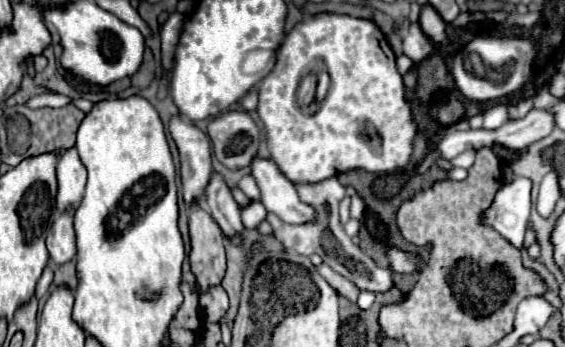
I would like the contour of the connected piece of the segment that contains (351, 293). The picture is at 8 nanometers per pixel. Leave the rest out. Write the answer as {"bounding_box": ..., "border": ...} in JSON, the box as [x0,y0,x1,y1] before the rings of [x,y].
{"bounding_box":[319,263,361,301],"border":[[[325,263],[323,265],[319,265],[319,273],[325,277],[325,281],[329,281],[329,285],[333,285],[333,289],[337,289],[337,293],[339,295],[343,295],[343,297],[347,297],[349,301],[357,301],[357,295],[361,293],[359,289],[357,289],[357,285],[355,283],[351,283],[349,279],[345,279],[345,277],[341,277],[339,273],[335,273],[331,267],[327,267]]]}

